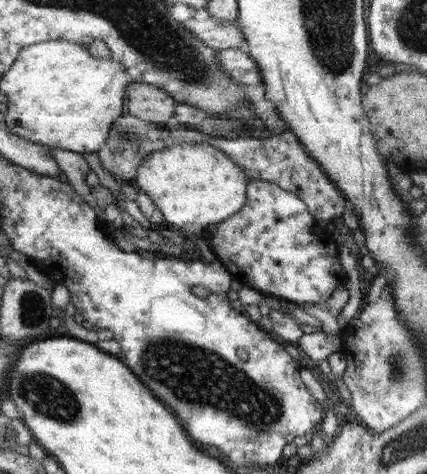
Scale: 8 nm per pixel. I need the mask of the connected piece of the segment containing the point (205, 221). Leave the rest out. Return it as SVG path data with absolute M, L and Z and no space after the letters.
M176 144L148 155L133 183L142 191L146 191L154 200L156 207L163 213L164 225L192 236L203 233L207 226L231 219L238 214L247 201L247 183L250 177L243 168L232 161L227 153L212 147L210 144Z

